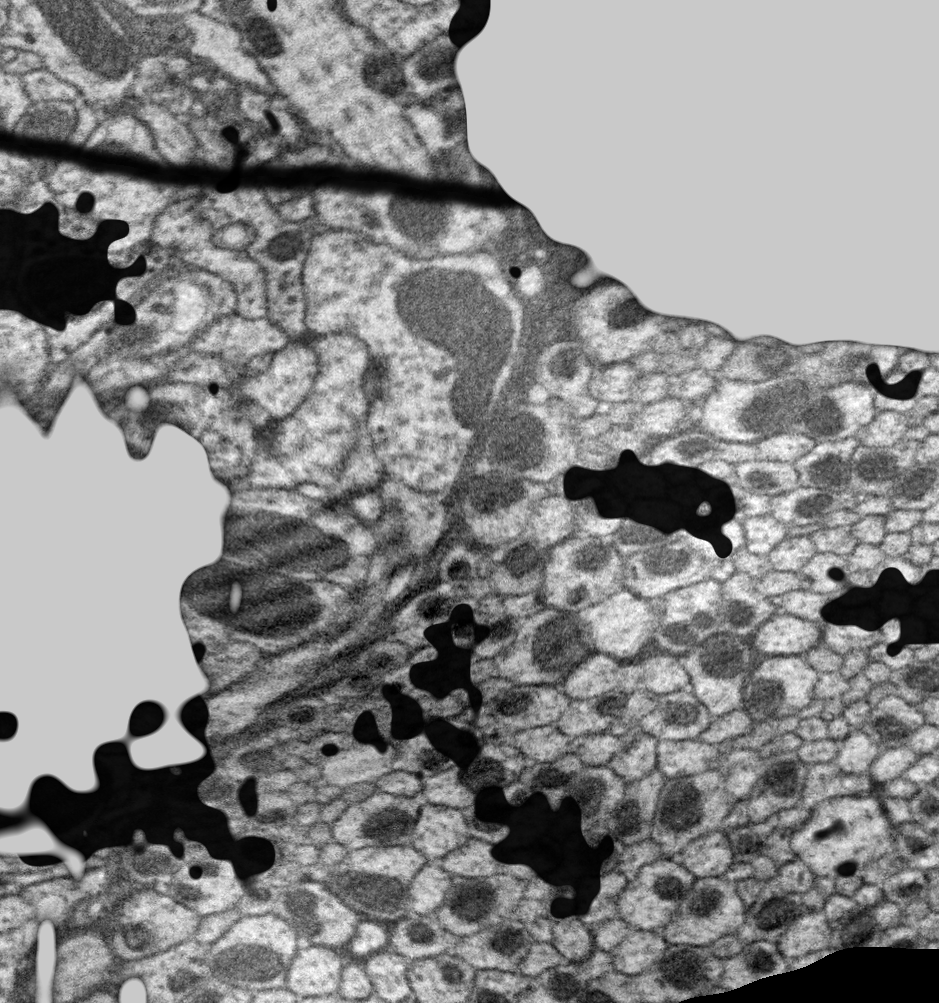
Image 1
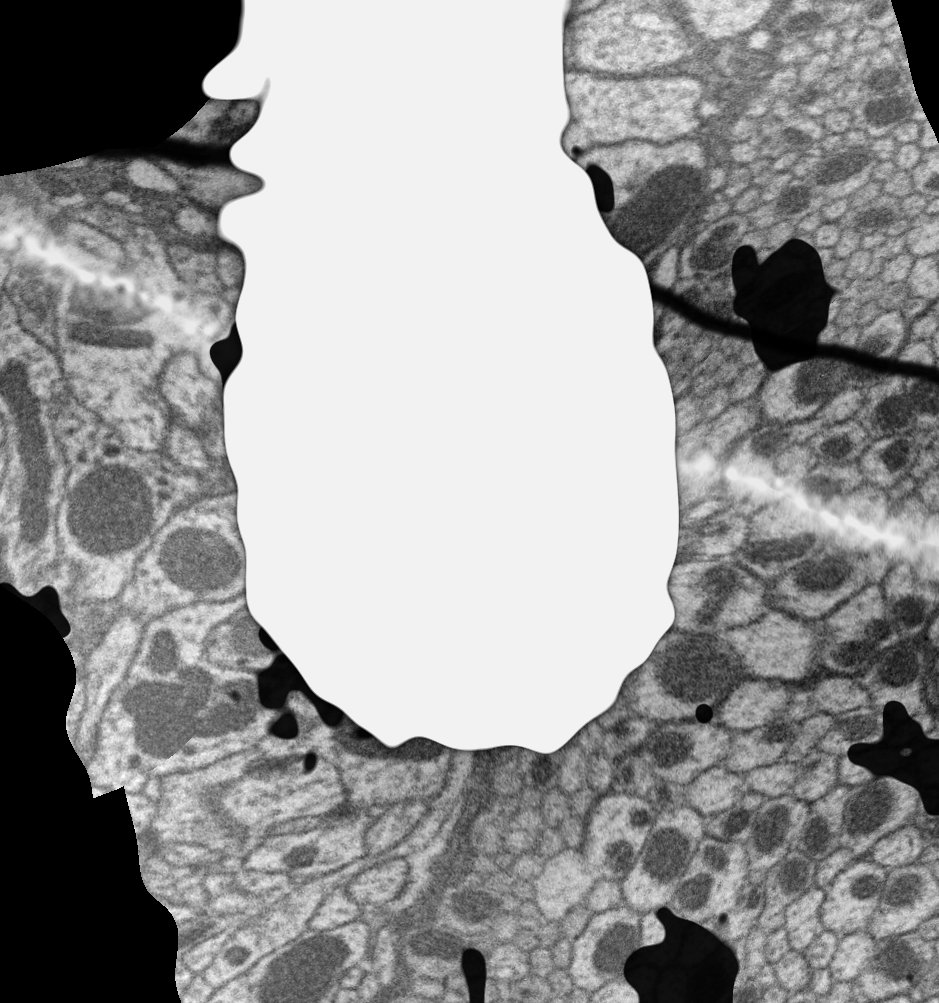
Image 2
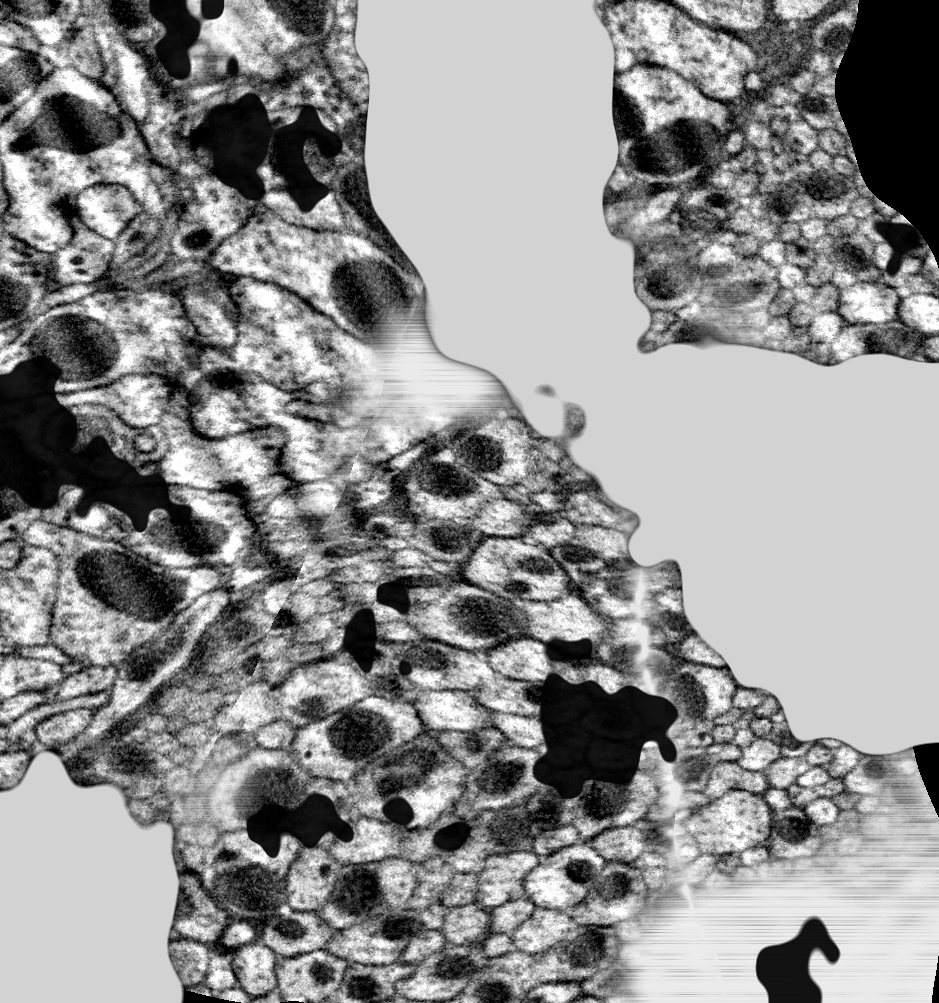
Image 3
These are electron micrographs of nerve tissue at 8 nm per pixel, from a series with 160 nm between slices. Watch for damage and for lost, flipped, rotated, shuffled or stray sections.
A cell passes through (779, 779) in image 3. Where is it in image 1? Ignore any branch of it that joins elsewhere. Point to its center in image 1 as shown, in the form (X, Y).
(893, 763)

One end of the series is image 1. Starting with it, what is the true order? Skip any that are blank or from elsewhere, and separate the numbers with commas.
1, 2, 3

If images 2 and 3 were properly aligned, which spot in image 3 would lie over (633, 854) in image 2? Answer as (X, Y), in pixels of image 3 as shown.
(326, 713)

